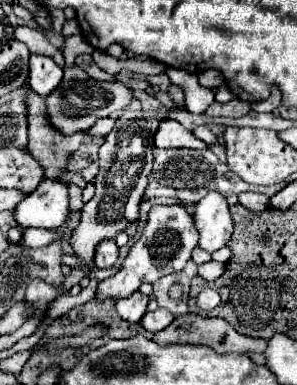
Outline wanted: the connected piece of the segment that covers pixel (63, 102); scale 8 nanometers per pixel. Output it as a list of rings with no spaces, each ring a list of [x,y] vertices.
[[[65,65],[63,71],[65,71],[65,75],[63,75],[63,81],[61,81],[59,89],[55,89],[47,97],[49,121],[51,121],[53,127],[57,127],[63,133],[73,133],[73,131],[89,129],[99,117],[109,117],[113,111],[125,109],[131,103],[131,99],[133,99],[131,89],[125,87],[123,83],[95,81],[79,65],[73,65],[73,67]]]

